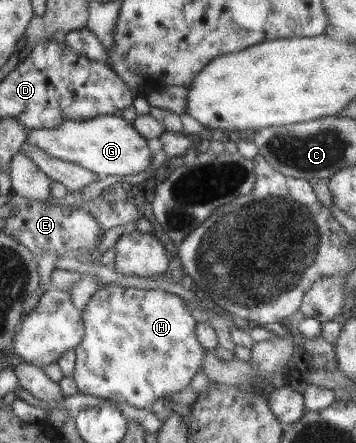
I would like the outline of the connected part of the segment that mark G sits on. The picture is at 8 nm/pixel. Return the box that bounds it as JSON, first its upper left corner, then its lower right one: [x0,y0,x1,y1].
[25,114,153,177]

